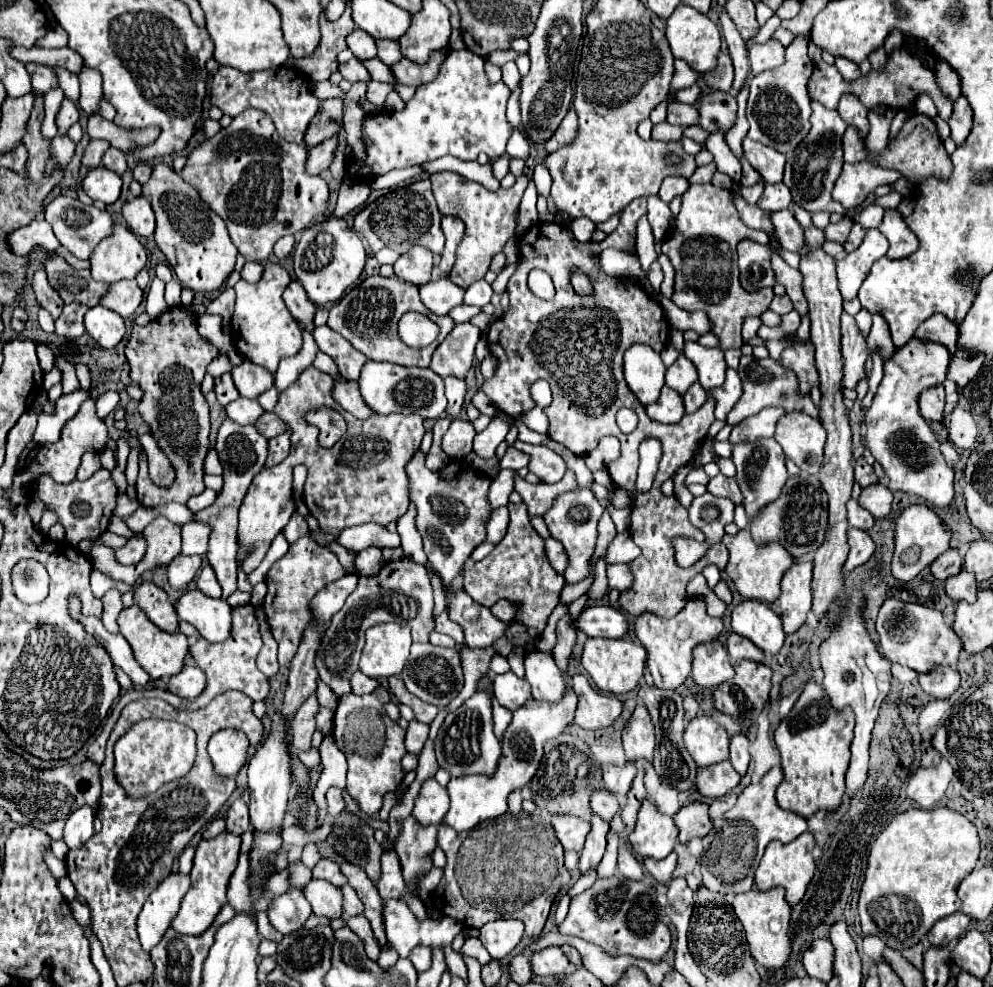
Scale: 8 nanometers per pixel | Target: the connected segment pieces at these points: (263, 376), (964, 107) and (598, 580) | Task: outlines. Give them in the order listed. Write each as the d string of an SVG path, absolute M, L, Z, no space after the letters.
M245 360L241 366L233 368L231 374L233 374L239 394L245 398L255 400L259 394L263 394L265 390L269 390L273 386L273 374L267 372L265 368L259 368L257 364L251 364L249 360Z
M961 94L961 96L955 100L953 116L951 116L951 120L949 120L949 126L951 126L951 138L955 140L957 146L963 144L965 138L969 136L971 124L973 124L973 112L971 112L971 106L967 104L967 98Z
M601 556L601 558L597 560L597 564L595 564L595 580L593 580L591 588L587 590L587 598L589 598L589 600L601 600L601 598L609 592L605 568L607 568L607 562L605 562L605 556Z

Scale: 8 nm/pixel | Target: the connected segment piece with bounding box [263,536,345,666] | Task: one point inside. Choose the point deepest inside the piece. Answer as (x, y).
(292, 581)

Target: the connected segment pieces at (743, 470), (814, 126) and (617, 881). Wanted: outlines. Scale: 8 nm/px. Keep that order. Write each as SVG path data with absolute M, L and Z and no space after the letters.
M759 438L755 442L735 444L731 460L735 462L735 468L737 468L735 480L737 480L741 494L743 494L743 508L747 512L747 518L753 520L767 504L771 504L773 500L779 498L783 484L789 478L787 468L785 468L783 450L779 448L779 444L773 438Z
M811 100L811 106L813 106L813 114L811 114L809 136L803 138L803 144L799 144L799 148L795 148L795 152L787 154L783 182L787 184L787 188L791 188L795 204L803 206L805 210L809 210L809 212L825 210L825 212L845 214L847 210L831 198L831 190L833 190L833 184L843 166L841 138L843 138L843 132L847 130L847 122L839 116L837 110L823 108L823 104L819 104L817 100Z
M623 876L599 878L587 892L575 896L569 906L567 918L557 926L561 934L579 936L587 942L601 946L611 956L635 956L659 962L671 946L671 932L661 922L659 908L655 904L655 892L637 880Z

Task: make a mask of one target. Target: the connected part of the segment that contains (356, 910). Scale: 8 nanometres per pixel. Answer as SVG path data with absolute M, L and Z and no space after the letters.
M349 884L343 886L341 890L343 890L343 912L345 912L345 916L349 918L355 914L363 914L363 902L355 894L355 890Z

